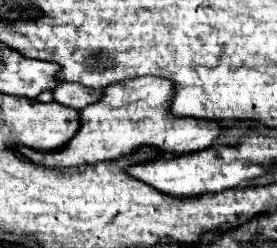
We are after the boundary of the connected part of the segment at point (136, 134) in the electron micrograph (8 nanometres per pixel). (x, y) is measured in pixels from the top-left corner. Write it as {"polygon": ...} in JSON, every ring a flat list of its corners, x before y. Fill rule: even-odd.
{"polygon":[[138,77,138,85,136,85,136,79,110,85,104,89,104,95,96,103,80,111,80,127,62,149,42,153,42,151,18,145,16,151,40,165,72,167,80,163,98,163,98,161,128,157,136,153,140,145,156,147,160,155,172,157,172,155,186,155,196,149,200,151,216,143,220,125,216,121,168,115,168,105,172,103,172,97,174,97,172,83,168,83,168,79]]}

